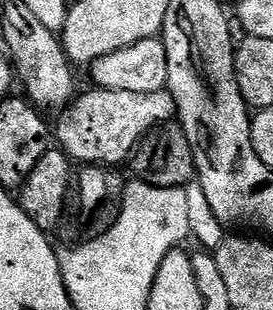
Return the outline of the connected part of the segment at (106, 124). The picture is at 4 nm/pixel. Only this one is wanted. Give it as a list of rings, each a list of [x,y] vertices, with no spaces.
[[[89,88],[86,94],[78,93],[71,105],[60,111],[61,119],[57,126],[55,122],[55,138],[61,141],[60,149],[74,163],[100,164],[110,168],[124,158],[126,161],[140,146],[145,135],[174,121],[176,113],[177,105],[168,89],[159,92],[123,92]]]

